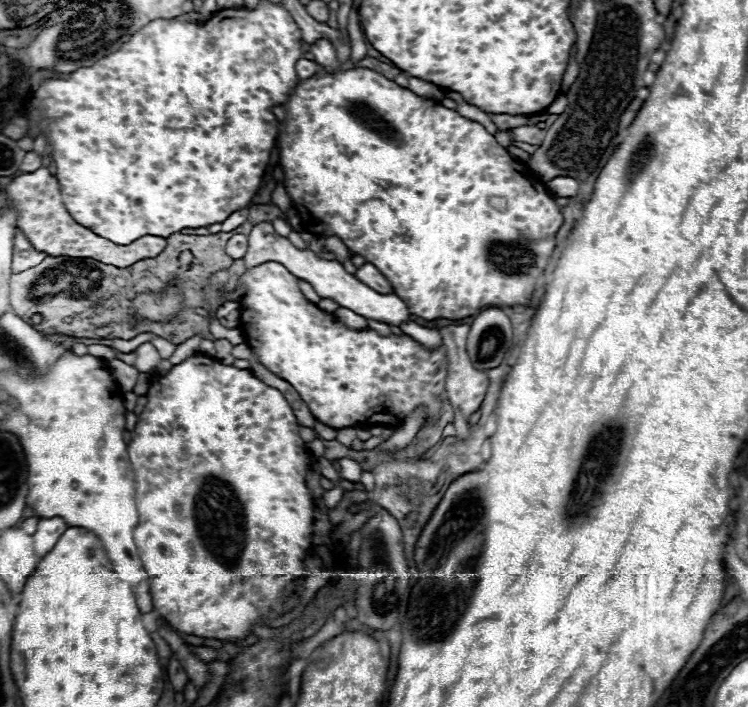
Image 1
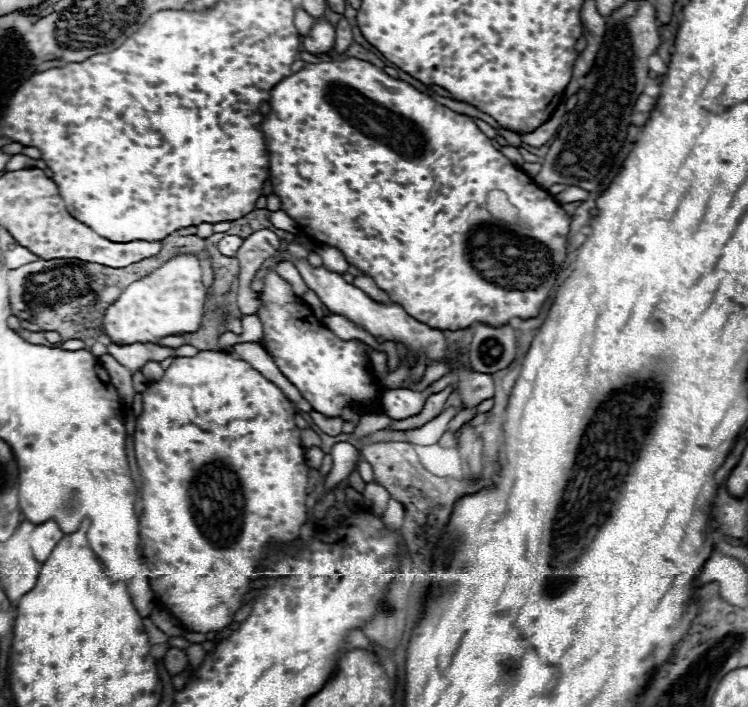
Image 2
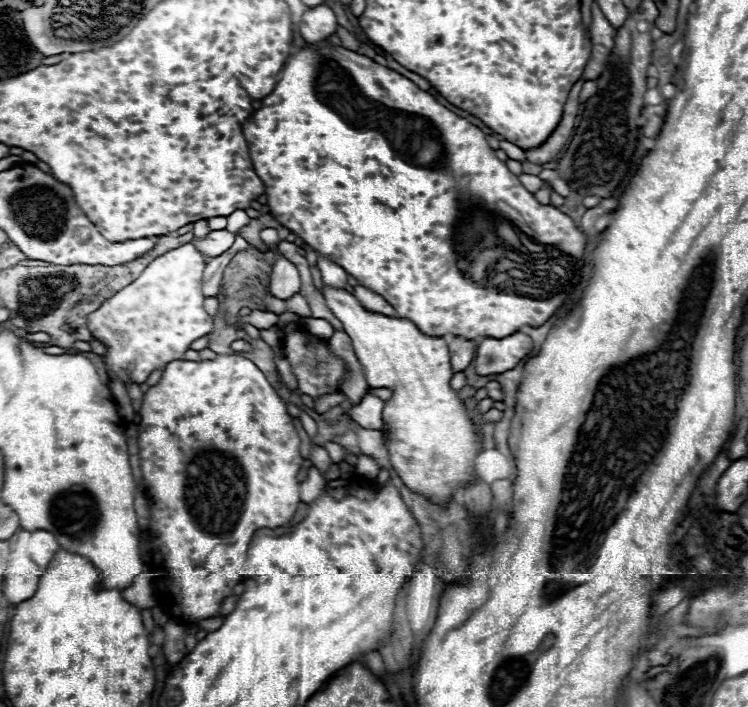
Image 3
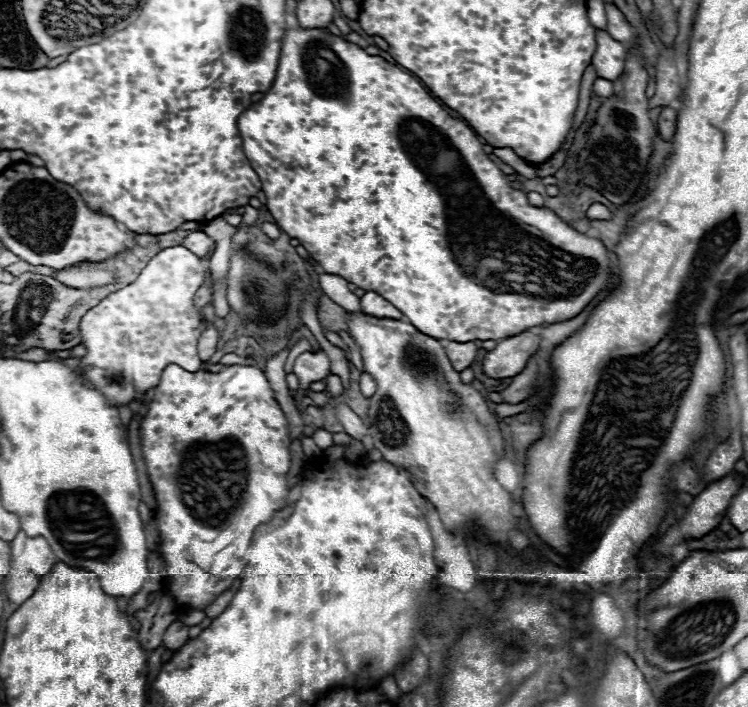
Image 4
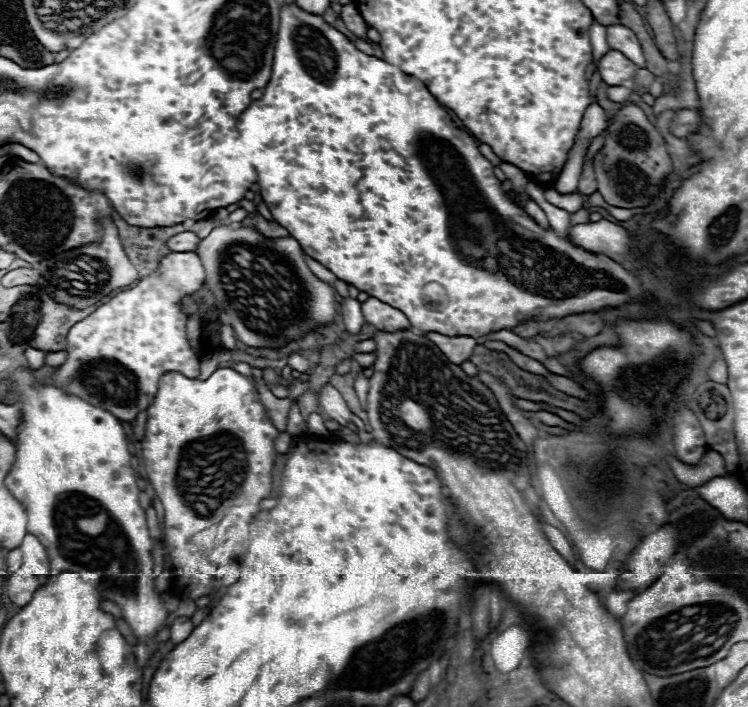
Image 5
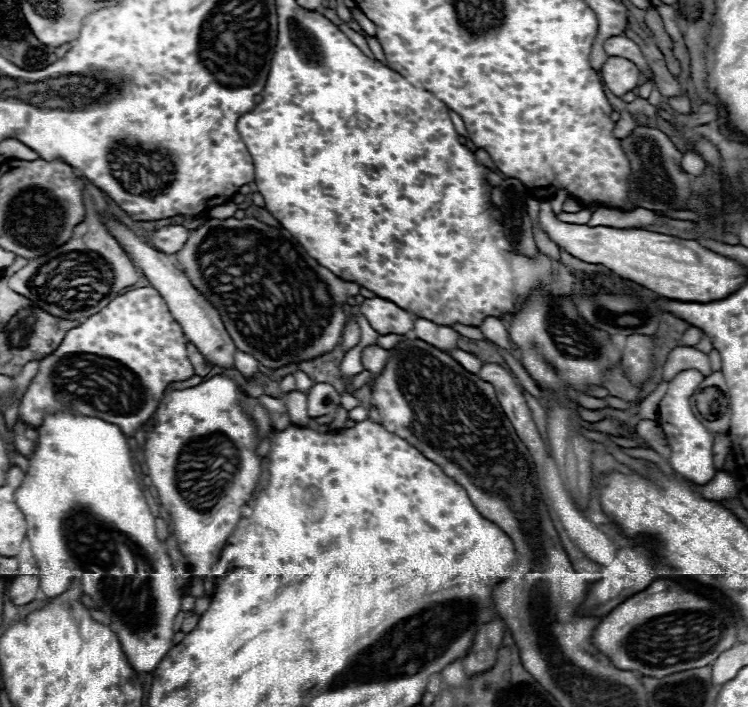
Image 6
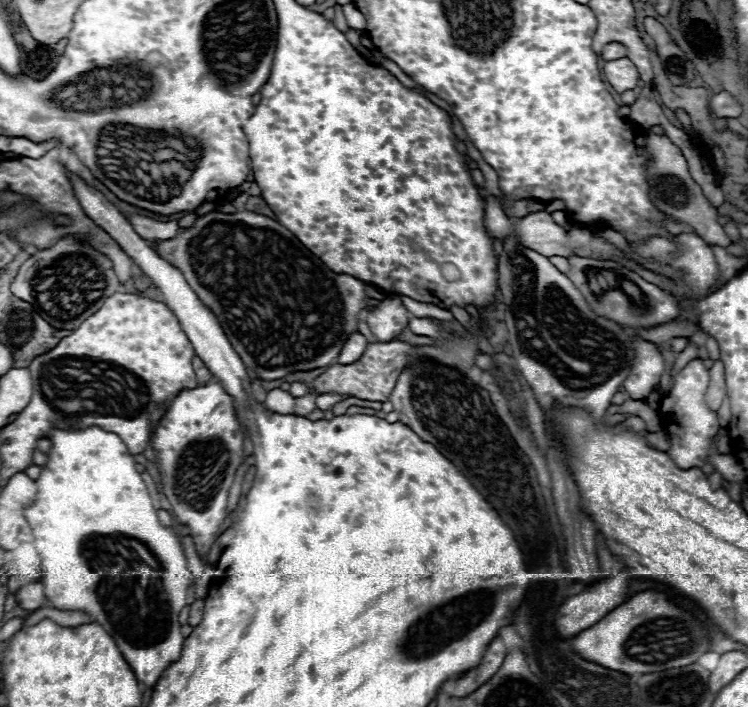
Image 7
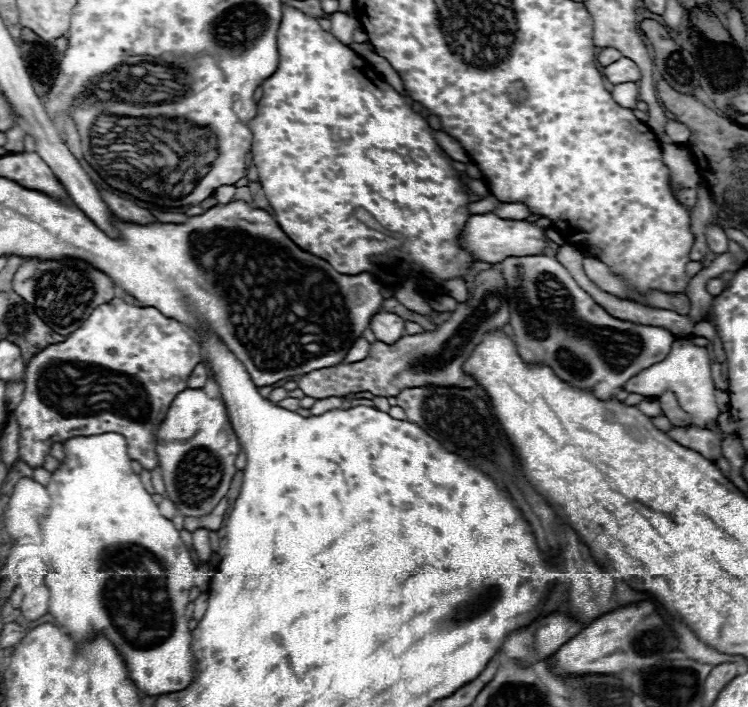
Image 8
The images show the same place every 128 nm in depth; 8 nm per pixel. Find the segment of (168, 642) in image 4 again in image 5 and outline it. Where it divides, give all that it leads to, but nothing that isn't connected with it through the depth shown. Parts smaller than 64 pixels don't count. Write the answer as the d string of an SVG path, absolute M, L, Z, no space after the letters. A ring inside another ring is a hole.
M184 616L176 618L174 624L172 624L172 628L170 628L170 640L172 640L174 644L186 640L186 638L190 636L192 628L194 628L194 624L190 622L190 618L184 618Z

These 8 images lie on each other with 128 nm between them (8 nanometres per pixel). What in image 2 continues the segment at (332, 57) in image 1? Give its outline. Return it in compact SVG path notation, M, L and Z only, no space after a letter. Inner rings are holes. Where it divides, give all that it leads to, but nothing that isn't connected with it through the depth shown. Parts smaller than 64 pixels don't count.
M318 18L310 28L308 36L304 36L304 48L312 54L324 54L334 46L334 26L326 18Z

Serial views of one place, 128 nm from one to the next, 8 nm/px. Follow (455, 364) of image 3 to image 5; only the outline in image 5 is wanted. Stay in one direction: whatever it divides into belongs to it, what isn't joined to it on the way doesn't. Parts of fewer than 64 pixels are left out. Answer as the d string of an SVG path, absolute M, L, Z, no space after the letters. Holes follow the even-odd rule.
M424 332L424 336L430 338L454 364L466 362L476 346L476 340L470 336L444 336L438 332Z

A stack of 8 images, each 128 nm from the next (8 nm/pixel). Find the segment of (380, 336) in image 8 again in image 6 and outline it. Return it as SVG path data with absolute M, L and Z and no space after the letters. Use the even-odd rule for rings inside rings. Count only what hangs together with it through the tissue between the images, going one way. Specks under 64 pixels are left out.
M372 298L360 304L360 312L366 316L370 326L378 334L408 334L414 328L414 318L402 310L400 306L394 306L394 302L384 298Z

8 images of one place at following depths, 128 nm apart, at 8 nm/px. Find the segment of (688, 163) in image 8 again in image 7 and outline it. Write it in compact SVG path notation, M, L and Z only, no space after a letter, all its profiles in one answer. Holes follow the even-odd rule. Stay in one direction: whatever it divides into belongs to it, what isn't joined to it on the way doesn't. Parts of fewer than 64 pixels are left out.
M648 130L648 136L646 136L646 144L648 144L648 148L650 148L652 156L654 156L654 160L648 166L648 180L652 184L650 196L652 196L654 204L662 212L674 216L676 220L682 220L682 222L690 224L710 246L722 246L722 248L730 246L732 242L728 240L722 226L718 224L718 212L708 204L708 200L704 198L704 194L700 190L700 186L690 176L688 162L682 156L680 148L674 146L666 136L652 134L650 130Z

